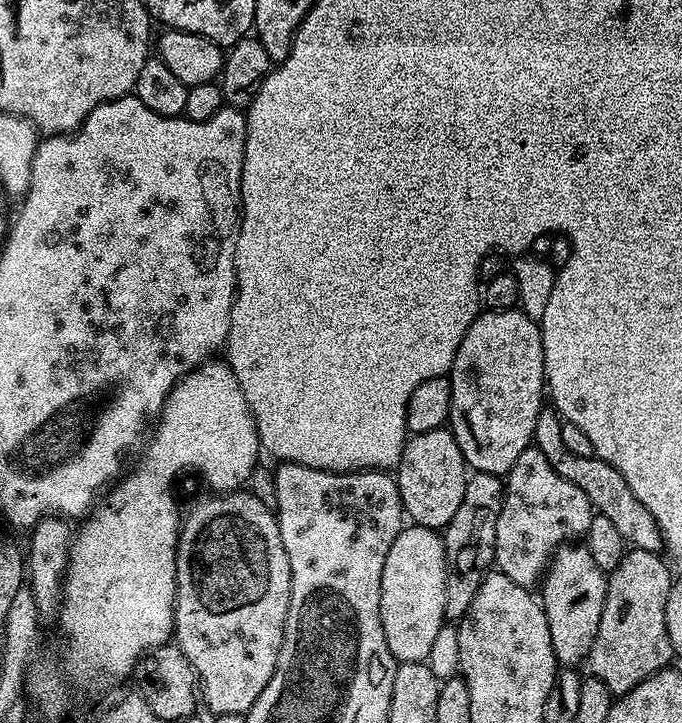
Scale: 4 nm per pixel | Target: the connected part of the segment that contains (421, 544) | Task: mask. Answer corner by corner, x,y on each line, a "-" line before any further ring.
401,527
386,554
380,587
380,617
386,646
400,664
427,661
430,646
446,619
447,554
441,533
434,528

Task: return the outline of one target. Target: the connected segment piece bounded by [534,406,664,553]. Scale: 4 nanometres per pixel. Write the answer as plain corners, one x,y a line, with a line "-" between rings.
541,407
540,417
536,423
534,447
542,450
542,454
546,454
550,466
554,466
554,470
558,470
558,474
562,474
566,482
574,482
574,486
578,486
578,490
582,490
582,494
590,498
593,509
599,515
610,518
610,523
622,533
625,545
659,553
664,548
664,535
660,532
658,522
654,520
654,514
650,514
650,510
646,510
646,506
638,502
634,490
626,486
626,478
622,478
622,474
618,474
614,466
610,466
604,460
570,454
570,450
566,450
566,445
562,443
561,423
561,417
555,407

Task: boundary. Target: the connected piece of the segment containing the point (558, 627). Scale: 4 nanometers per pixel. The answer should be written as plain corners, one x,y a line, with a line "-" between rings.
569,542
552,553
538,588
538,596
542,601
544,617
550,626
550,638
557,665
580,666
587,661
590,650
594,646
594,634
598,634
598,622
602,618
607,589
608,576
600,569
598,562
590,558
590,550
583,543

